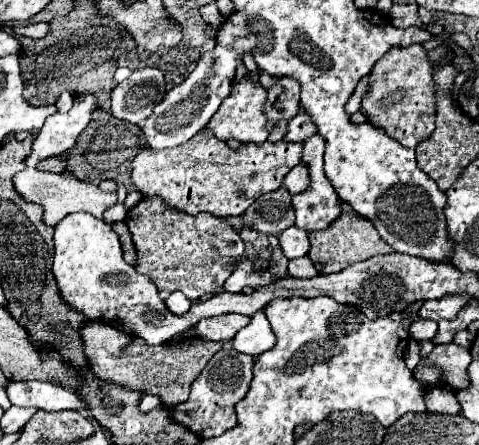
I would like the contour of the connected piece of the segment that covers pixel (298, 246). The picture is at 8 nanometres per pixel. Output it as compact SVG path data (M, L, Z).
M290 226L290 228L286 228L284 232L280 232L278 240L280 240L282 252L284 252L284 256L286 256L288 260L306 256L308 250L310 250L308 234L306 234L302 228L296 228L296 226Z

